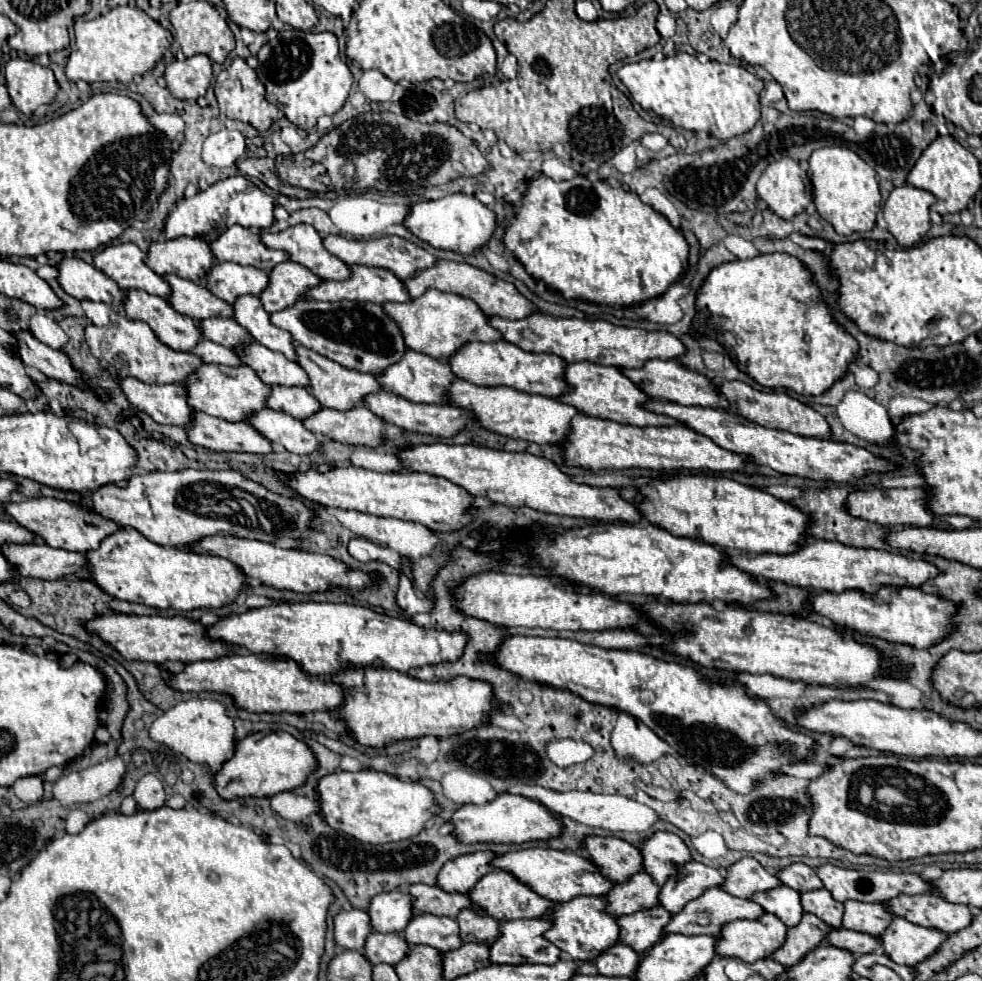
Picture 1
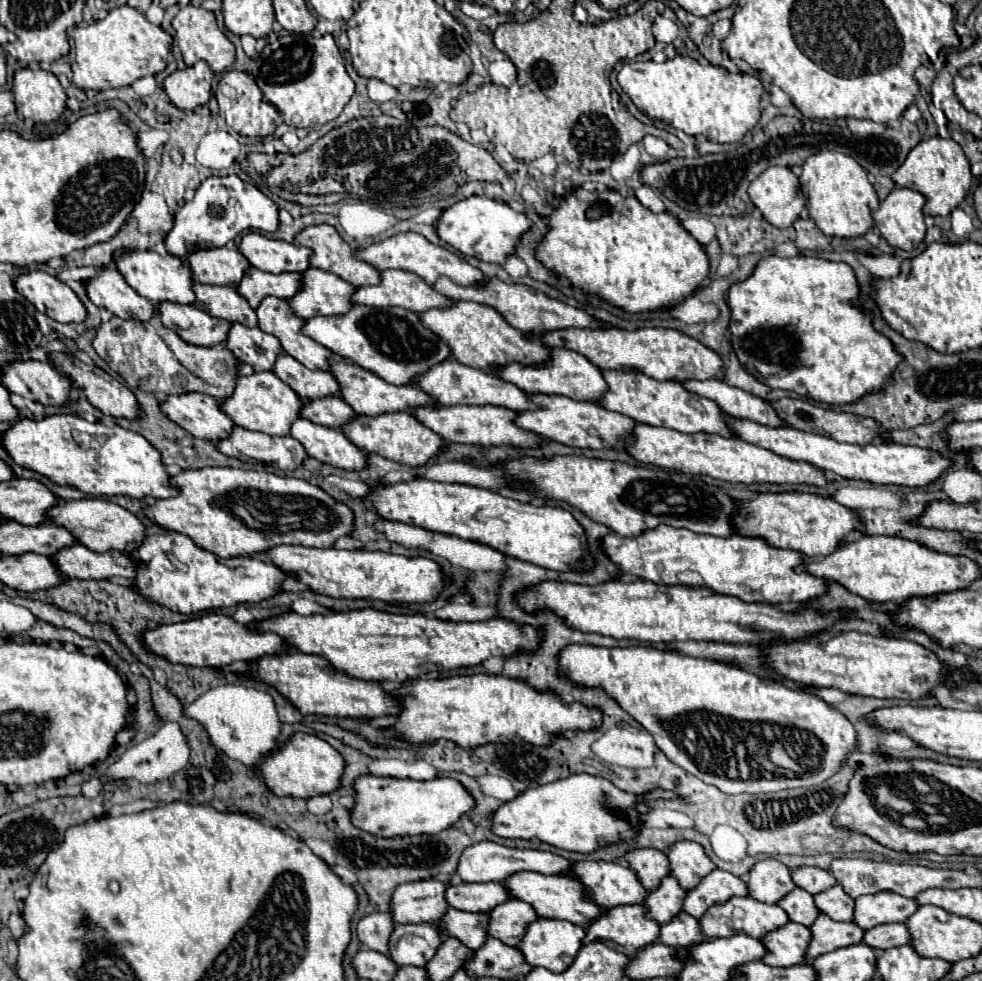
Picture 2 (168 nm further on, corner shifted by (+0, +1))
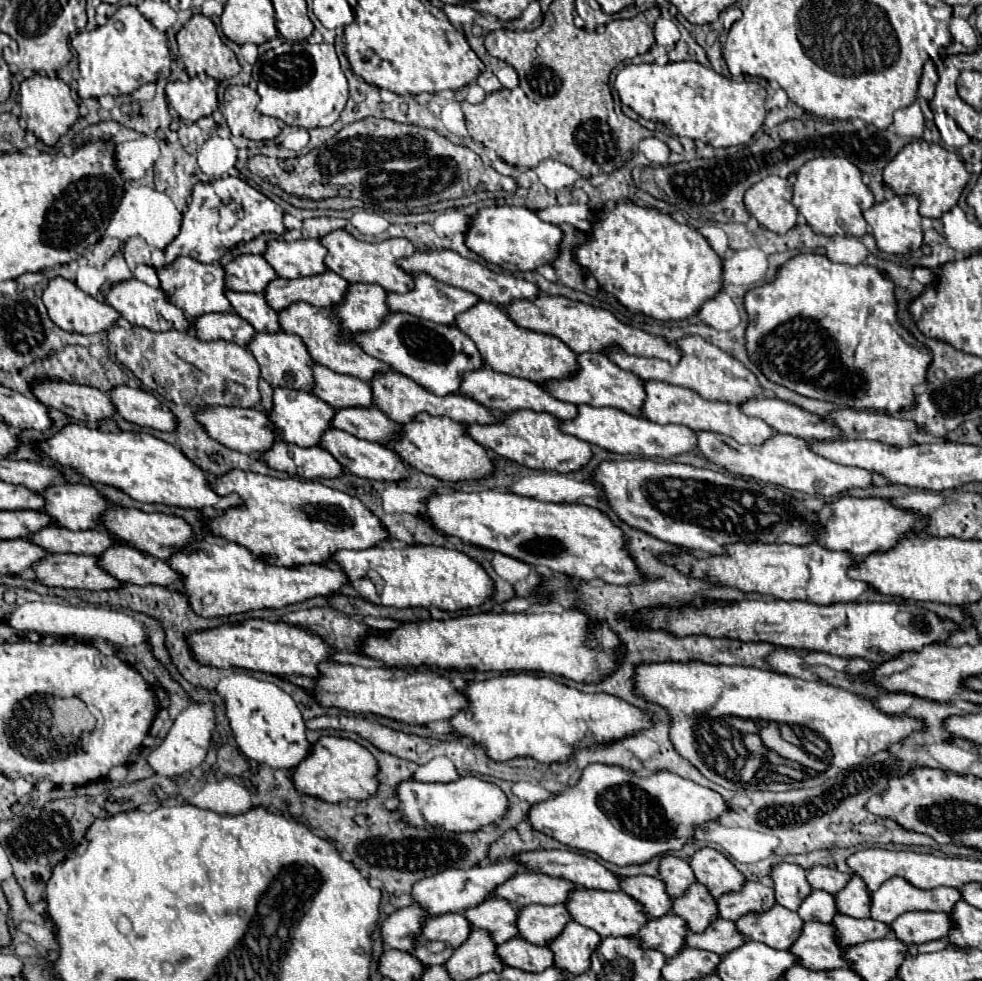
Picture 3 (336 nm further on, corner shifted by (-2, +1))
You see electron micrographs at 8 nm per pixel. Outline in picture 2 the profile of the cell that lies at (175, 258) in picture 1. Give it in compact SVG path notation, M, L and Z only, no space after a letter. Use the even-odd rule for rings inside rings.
M212 248L212 250L198 250L186 258L192 266L194 280L200 284L232 284L238 286L250 262L242 252L236 248Z

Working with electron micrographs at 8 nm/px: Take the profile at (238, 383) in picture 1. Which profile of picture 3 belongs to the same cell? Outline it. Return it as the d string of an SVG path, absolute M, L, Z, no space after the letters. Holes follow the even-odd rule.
M274 388L272 394L272 408L270 414L266 414L276 428L280 428L280 436L284 436L284 442L292 442L298 446L316 446L320 440L320 434L330 428L330 420L334 416L334 408L320 398L316 398L312 392L300 392L290 388Z

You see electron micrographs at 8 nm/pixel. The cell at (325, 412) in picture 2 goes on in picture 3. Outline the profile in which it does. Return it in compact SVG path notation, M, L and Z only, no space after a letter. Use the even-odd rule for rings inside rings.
M376 406L372 408L338 408L332 416L332 428L344 430L356 438L386 444L402 430L402 424L388 420Z

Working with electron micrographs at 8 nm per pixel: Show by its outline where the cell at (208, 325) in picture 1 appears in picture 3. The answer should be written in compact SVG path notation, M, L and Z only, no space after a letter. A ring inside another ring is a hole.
M258 332L252 338L252 344L248 344L248 350L252 352L256 362L260 364L260 376L272 388L282 386L282 388L294 388L294 390L310 392L310 388L312 388L312 368L310 366L312 366L314 360L310 358L300 336L286 334L286 332L274 332L274 334Z

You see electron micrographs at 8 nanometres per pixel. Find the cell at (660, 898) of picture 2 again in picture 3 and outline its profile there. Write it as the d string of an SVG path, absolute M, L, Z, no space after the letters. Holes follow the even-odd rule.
M692 884L684 896L672 898L672 912L678 914L692 932L704 932L704 928L718 916L714 898L702 884Z

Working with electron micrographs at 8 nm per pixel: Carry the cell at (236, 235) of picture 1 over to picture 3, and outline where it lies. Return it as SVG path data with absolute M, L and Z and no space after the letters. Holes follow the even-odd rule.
M270 240L262 256L280 278L300 278L324 272L326 252L318 240Z

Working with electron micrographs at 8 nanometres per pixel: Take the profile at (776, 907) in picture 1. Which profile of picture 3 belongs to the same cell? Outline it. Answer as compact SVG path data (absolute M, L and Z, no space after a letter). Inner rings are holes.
M812 890L808 898L802 900L798 908L798 916L802 920L816 920L816 922L830 922L836 914L834 896L822 890Z

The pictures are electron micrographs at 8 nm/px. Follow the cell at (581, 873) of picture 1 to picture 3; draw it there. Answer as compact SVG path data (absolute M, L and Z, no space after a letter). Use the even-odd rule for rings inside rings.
M620 876L620 890L632 896L648 916L664 916L672 908L672 898L664 890L664 882L652 876Z

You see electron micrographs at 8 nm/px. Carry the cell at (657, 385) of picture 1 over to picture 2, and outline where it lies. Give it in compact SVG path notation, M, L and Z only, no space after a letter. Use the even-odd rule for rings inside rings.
M690 380L690 384L684 384L684 388L690 388L690 392L696 392L700 396L714 400L716 404L722 404L722 408L726 408L726 412L730 412L730 416L738 420L752 420L770 428L788 426L776 414L770 402L740 388L734 388L722 380Z

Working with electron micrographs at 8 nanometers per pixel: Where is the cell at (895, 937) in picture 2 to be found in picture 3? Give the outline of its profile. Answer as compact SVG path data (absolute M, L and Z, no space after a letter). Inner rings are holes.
M906 912L902 916L898 916L892 924L892 934L904 942L904 944L924 944L928 940L940 940L948 934L950 930L950 914L946 912Z

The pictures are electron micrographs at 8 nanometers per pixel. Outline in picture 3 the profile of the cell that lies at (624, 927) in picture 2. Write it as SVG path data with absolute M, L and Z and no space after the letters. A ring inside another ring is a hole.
M668 914L660 918L648 918L646 924L640 926L636 938L640 940L640 948L656 948L658 952L664 952L664 956L674 956L684 948L686 934L688 928L684 920L676 914Z

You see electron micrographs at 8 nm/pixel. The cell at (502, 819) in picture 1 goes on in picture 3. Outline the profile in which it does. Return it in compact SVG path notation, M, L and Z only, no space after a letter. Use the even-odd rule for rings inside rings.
M590 764L588 768L584 768L580 780L572 788L556 794L552 800L534 804L528 812L528 822L532 824L532 830L558 840L564 846L594 852L602 860L612 862L616 866L628 866L628 864L644 864L652 856L660 856L670 850L680 850L686 842L694 840L692 832L696 824L716 820L724 812L724 808L726 802L718 792L698 786L696 782L684 780L666 770L650 774L648 778L640 778L618 766Z

